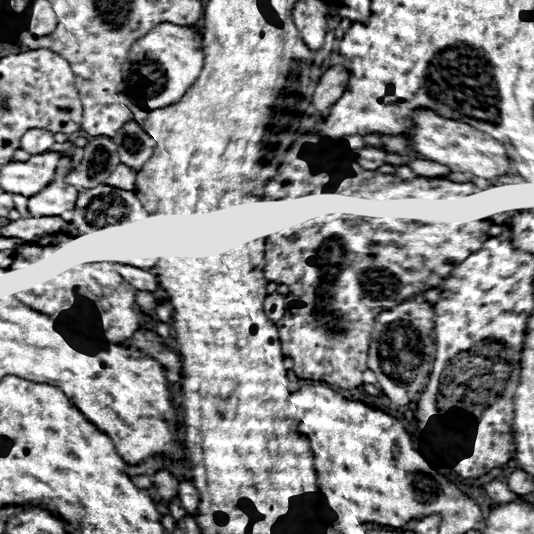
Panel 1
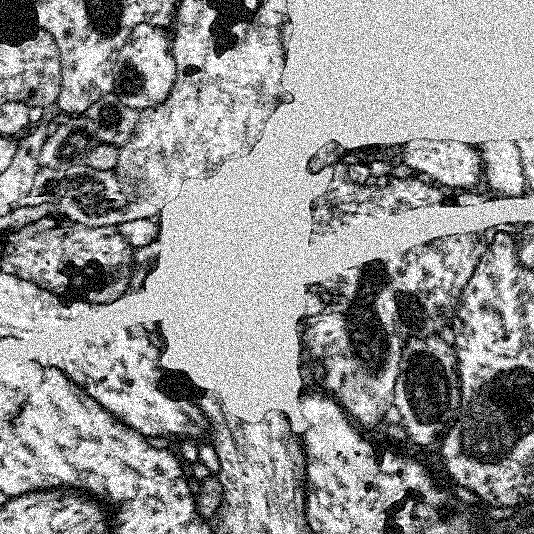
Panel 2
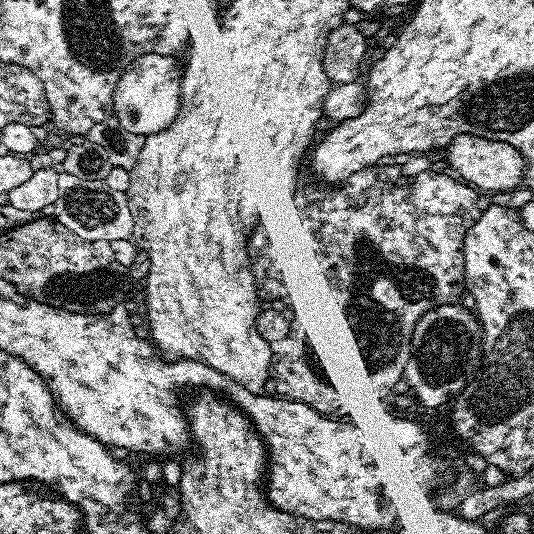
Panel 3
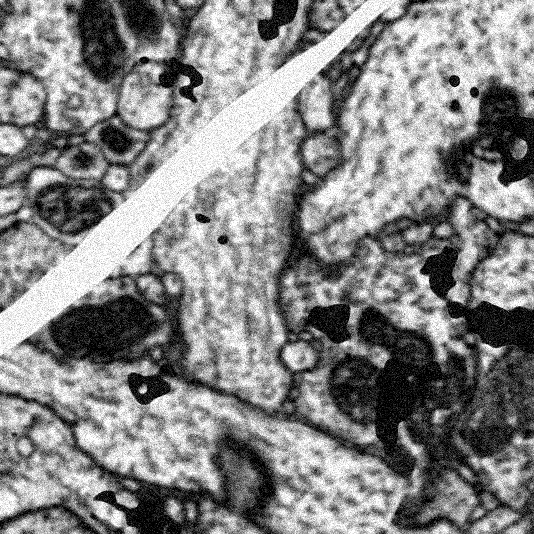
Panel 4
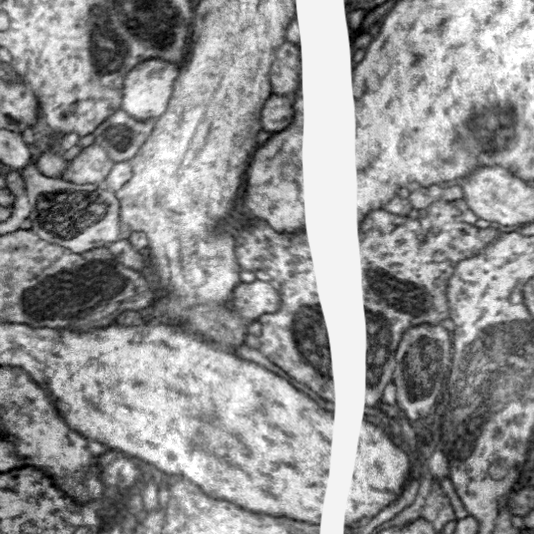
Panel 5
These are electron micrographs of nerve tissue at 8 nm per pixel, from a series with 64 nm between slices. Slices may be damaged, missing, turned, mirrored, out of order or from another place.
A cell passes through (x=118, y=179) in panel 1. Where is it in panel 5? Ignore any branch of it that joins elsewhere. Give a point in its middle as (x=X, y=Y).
(x=119, y=177)

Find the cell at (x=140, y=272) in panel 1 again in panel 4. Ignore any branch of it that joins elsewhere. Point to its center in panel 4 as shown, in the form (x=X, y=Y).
(x=150, y=285)

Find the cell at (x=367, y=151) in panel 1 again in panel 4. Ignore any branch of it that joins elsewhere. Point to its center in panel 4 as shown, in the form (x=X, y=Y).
(x=395, y=243)

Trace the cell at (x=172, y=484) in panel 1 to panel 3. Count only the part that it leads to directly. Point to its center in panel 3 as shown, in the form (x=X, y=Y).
(x=153, y=473)

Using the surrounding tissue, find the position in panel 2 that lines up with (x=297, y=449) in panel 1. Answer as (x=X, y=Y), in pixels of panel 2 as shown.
(x=297, y=440)

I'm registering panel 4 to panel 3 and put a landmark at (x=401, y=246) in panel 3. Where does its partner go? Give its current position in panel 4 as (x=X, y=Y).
(x=404, y=312)

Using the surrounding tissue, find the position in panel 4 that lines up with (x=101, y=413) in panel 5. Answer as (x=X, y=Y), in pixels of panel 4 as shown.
(x=130, y=452)

